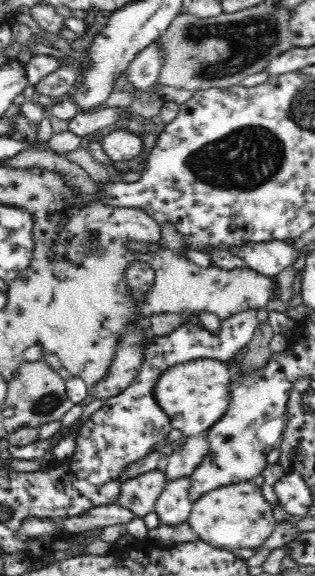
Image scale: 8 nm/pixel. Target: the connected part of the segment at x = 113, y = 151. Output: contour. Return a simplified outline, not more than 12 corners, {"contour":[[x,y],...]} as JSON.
{"contour":[[112,131],[100,145],[111,162],[131,160],[141,139],[131,131]]}

